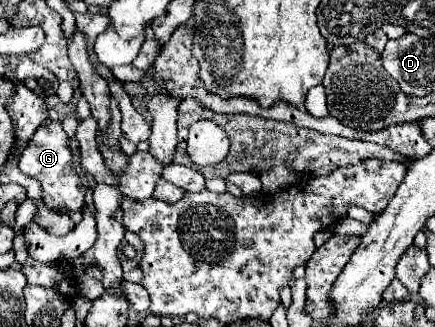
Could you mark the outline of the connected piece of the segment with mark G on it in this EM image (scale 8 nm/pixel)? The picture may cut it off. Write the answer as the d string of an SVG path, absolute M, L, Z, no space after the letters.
M45 122L47 126L39 126L37 134L33 134L29 146L19 158L19 168L25 170L25 174L33 174L43 184L43 204L49 210L61 210L61 212L77 212L83 208L83 196L87 188L81 184L79 176L75 174L71 166L71 150L69 150L69 136L61 128L59 122Z

